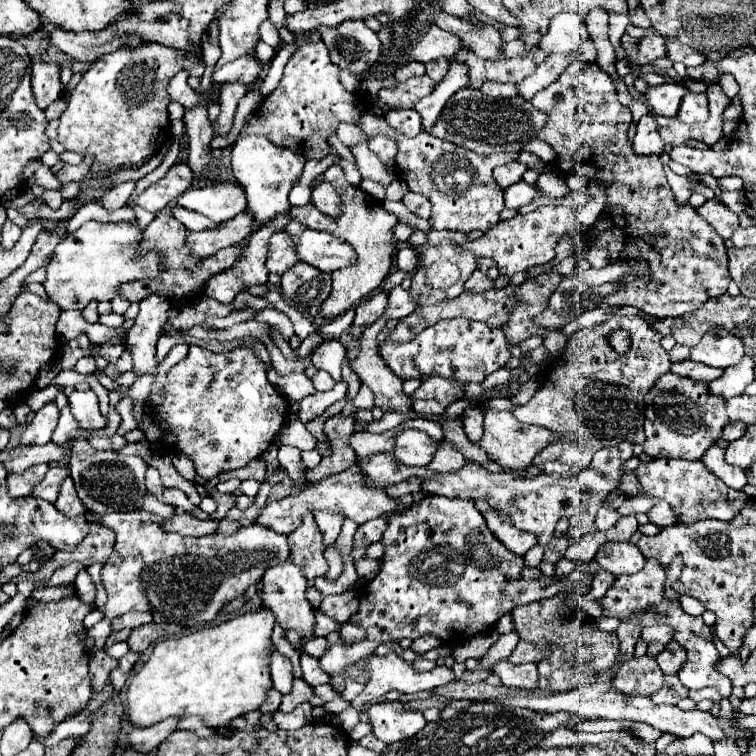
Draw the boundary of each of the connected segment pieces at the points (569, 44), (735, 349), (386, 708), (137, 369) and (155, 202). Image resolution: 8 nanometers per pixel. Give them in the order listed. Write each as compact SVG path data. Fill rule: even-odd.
M560 13L552 17L548 33L538 41L538 47L548 55L568 53L576 51L584 41L588 41L584 19L576 13Z
M714 327L704 333L698 345L692 347L690 357L698 363L726 369L744 357L744 345L724 327Z
M400 701L370 705L366 713L370 717L372 733L386 745L408 739L426 725L426 719L420 711L402 709Z
M148 297L140 301L140 313L126 339L126 349L132 355L132 371L136 377L156 371L156 341L162 325L168 321L170 309L172 305L168 305L162 297Z
M174 165L168 175L152 183L138 199L136 205L144 207L150 213L160 213L168 203L172 203L180 193L184 193L194 181L194 175L188 165Z

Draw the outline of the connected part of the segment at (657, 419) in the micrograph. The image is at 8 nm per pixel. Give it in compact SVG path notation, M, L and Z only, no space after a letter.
M674 377L668 381L666 389L654 385L646 397L646 441L644 453L660 457L680 457L680 459L700 459L710 445L722 437L724 425L730 423L726 415L726 401L714 397L708 389L708 381L694 381L688 377Z

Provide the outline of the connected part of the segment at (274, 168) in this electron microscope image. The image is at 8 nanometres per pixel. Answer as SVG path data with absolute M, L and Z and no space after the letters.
M240 135L232 145L232 171L248 195L248 209L252 211L258 227L268 225L278 215L288 215L288 193L302 177L306 157L294 149L282 149L272 145L260 135Z

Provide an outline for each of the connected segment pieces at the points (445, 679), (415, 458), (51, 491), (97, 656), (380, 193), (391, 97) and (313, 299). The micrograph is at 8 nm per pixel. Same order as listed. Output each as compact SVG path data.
M394 651L388 653L388 657L378 657L374 655L370 661L368 661L368 671L370 671L370 679L368 679L368 685L364 687L362 695L358 695L352 705L356 709L364 709L364 705L368 705L372 699L388 693L388 691L400 691L400 693L416 693L416 691L432 691L440 685L446 685L454 679L454 671L450 667L434 667L432 671L424 671L424 673L418 673L414 669L414 665L410 661L404 661L400 655L396 655Z
M404 429L402 433L398 433L396 437L396 459L404 465L428 465L440 443L432 441L432 437L428 437L428 433L416 431L416 429Z
M50 467L50 471L44 477L44 481L34 487L32 497L38 497L38 499L54 503L58 499L58 495L60 495L60 485L64 483L66 477L70 477L68 467Z
M98 649L90 655L90 679L94 693L102 693L102 689L110 683L110 671L116 667L118 659L112 659L104 649Z
M368 179L362 181L360 189L364 189L368 195L372 195L372 197L376 197L376 199L380 199L380 201L386 199L386 191L384 191L384 187L378 185L378 183L372 183L372 181L368 181Z
M428 75L422 77L412 77L406 83L398 83L396 89L380 89L378 91L378 99L382 103L386 103L388 107L398 105L402 109L412 109L416 101L420 101L422 97L430 95L434 91L434 81Z
M300 261L298 265L294 265L282 275L280 287L286 301L294 309L304 313L308 307L314 307L326 301L332 289L332 277L330 273L324 273Z

